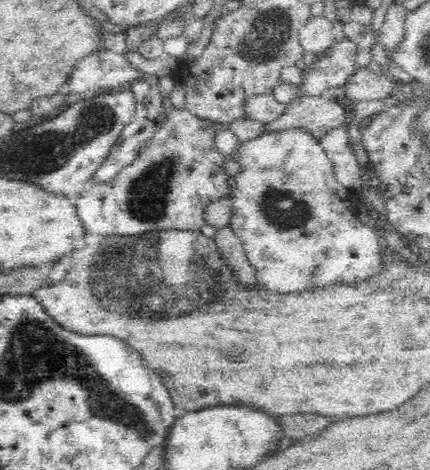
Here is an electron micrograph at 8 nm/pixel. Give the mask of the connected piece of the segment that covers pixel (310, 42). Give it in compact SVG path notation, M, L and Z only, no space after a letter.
M310 17L306 25L300 28L299 36L300 43L306 45L303 47L305 51L317 55L326 53L336 42L334 33L332 33L332 22L326 17L324 19L322 17Z

